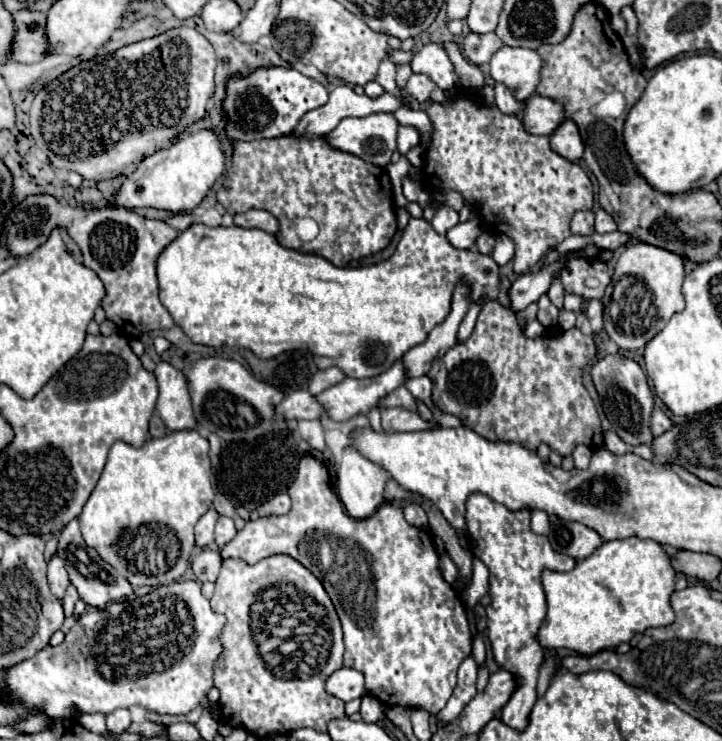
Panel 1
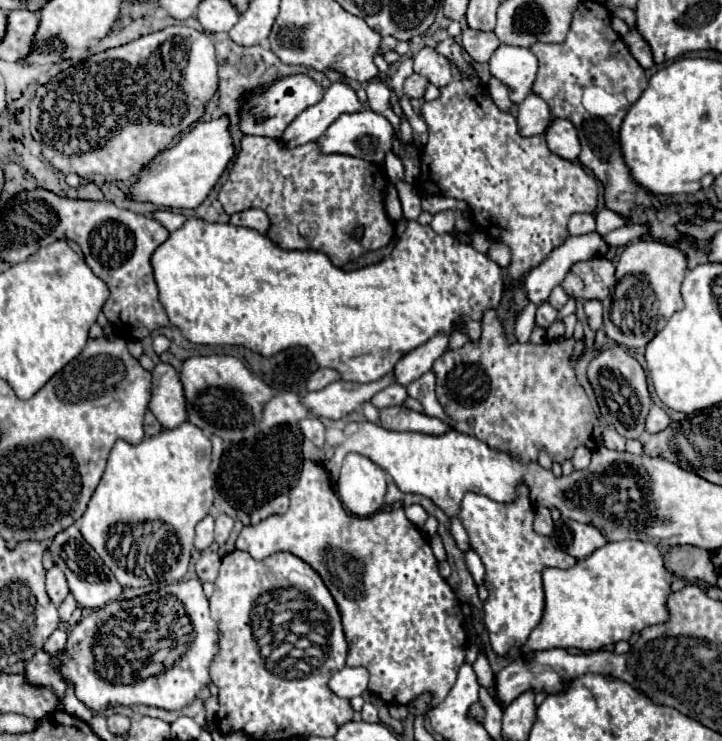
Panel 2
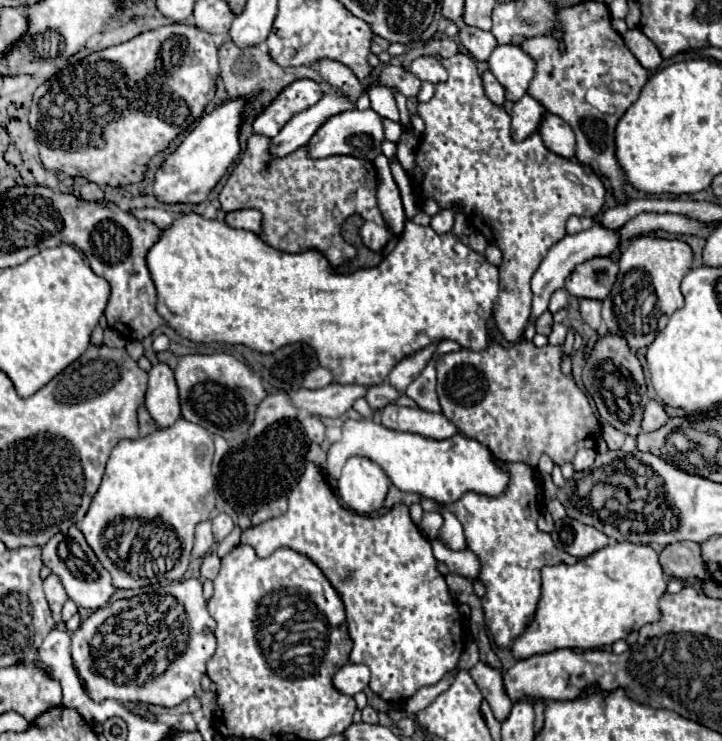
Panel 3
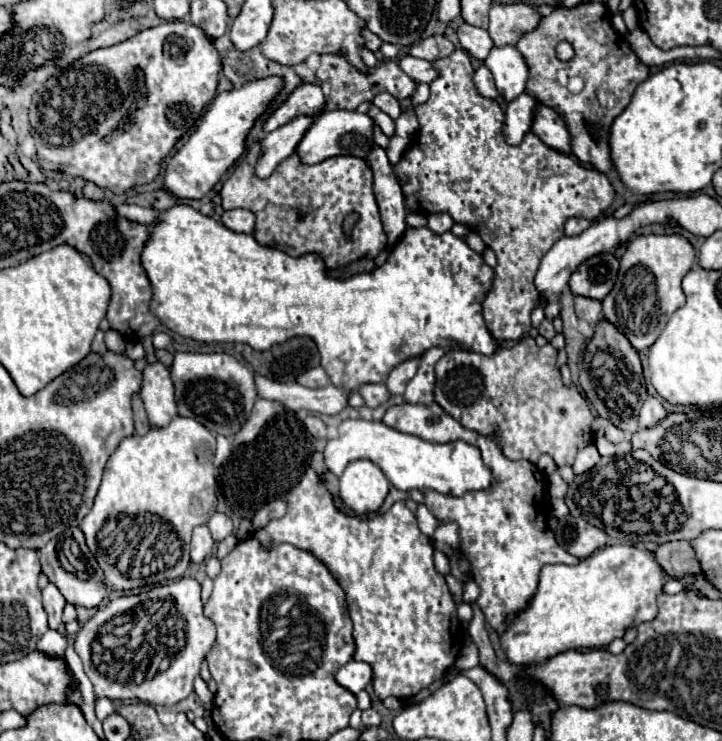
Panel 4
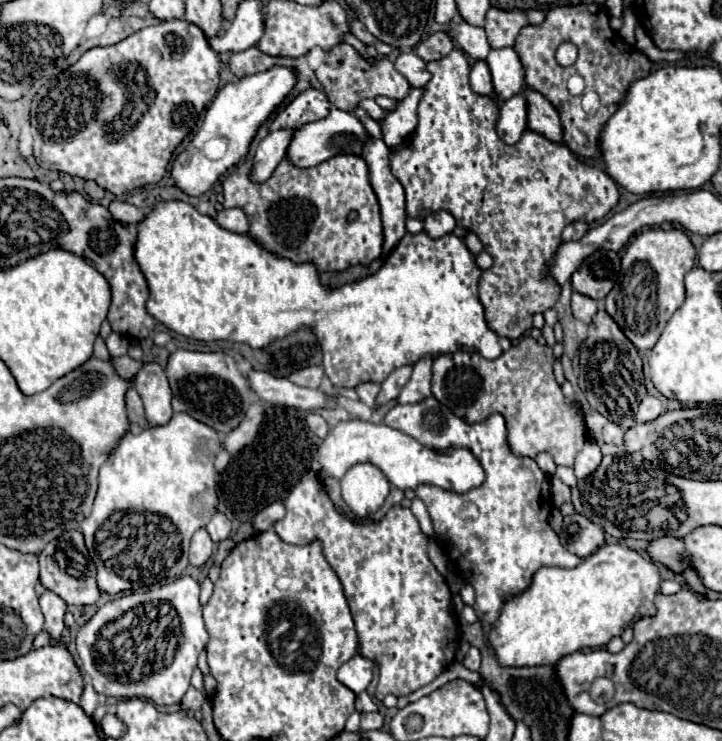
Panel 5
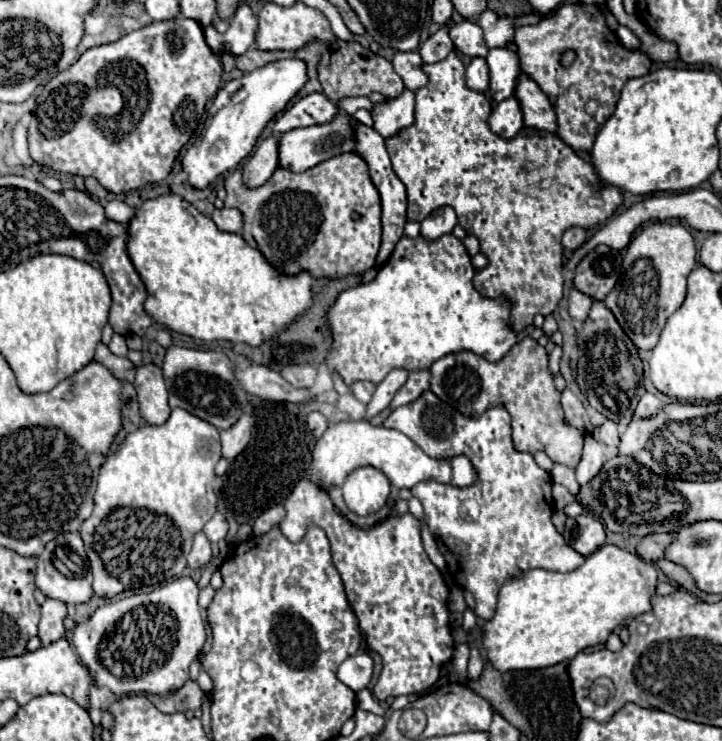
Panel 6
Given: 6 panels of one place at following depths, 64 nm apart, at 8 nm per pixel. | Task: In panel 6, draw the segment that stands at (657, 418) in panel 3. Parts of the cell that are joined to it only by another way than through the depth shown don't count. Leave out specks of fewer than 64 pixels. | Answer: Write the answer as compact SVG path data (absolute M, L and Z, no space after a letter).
M646 392L646 394L640 398L640 402L638 402L636 410L634 410L634 418L654 416L654 414L656 414L660 408L662 408L662 400L660 400L660 398L656 398L654 394Z

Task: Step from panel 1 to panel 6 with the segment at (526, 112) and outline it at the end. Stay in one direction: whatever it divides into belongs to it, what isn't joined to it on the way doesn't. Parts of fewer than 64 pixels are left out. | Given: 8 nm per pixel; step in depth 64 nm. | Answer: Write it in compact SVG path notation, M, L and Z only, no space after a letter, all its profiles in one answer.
M510 96L508 100L498 102L492 108L488 124L490 124L494 134L498 134L502 138L514 138L518 134L518 130L524 126L522 110L520 110L518 100L514 96Z

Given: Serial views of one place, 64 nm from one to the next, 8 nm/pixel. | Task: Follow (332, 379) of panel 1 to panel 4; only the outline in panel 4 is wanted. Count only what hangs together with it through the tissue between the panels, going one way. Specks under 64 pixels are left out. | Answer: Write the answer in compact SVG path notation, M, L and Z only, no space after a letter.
M316 366L316 368L310 368L306 372L302 372L298 378L296 378L298 384L306 386L306 388L322 388L326 384L330 384L328 380L328 374L324 372L322 366Z

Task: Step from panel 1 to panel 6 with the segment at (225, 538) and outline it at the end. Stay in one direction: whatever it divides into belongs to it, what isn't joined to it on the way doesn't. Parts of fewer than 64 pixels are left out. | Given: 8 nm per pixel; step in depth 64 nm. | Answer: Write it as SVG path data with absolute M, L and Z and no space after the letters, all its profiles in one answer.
M216 512L204 526L204 534L208 536L210 542L220 542L226 538L226 532L228 532L228 522L224 518L224 514Z

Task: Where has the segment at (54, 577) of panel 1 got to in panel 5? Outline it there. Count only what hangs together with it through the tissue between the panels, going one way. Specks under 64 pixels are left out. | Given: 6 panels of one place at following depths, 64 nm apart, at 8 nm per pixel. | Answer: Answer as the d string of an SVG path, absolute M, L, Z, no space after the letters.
M44 592L40 598L42 614L44 614L44 632L50 634L52 640L60 640L64 632L64 614L66 614L66 602L58 598L52 592Z

